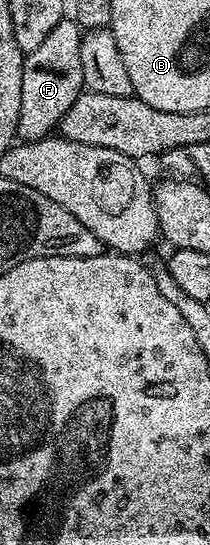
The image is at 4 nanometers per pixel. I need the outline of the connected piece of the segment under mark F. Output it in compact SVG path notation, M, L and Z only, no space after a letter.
M66 16L51 28L51 32L35 48L25 55L23 64L23 92L19 92L19 124L17 138L23 142L34 142L48 138L60 127L67 108L85 90L83 63L79 60L79 44L83 31L76 17Z

